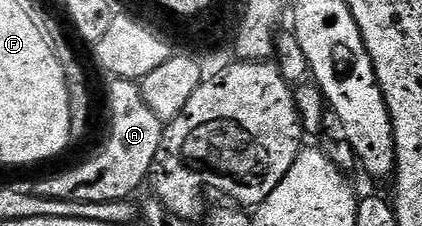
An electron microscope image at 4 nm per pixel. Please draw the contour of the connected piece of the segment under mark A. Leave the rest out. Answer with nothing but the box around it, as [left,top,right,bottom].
[32,77,164,203]

